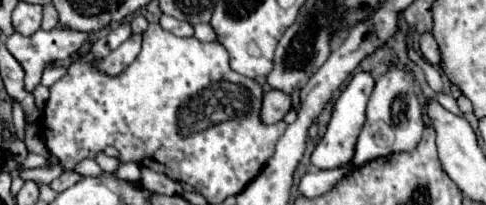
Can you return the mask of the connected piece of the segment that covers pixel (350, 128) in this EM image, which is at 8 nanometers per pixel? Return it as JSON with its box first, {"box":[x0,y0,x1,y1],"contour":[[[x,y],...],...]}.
{"box":[311,70,375,170],"contour":[[[363,70],[351,78],[351,82],[347,84],[347,88],[343,90],[343,94],[337,98],[337,102],[333,106],[333,114],[331,114],[325,136],[321,138],[321,142],[317,144],[317,148],[311,154],[313,166],[317,166],[321,170],[335,170],[335,168],[343,168],[343,166],[353,162],[357,136],[365,124],[365,106],[367,106],[371,92],[373,92],[373,86],[375,86],[375,78],[371,76],[371,72]]]}

